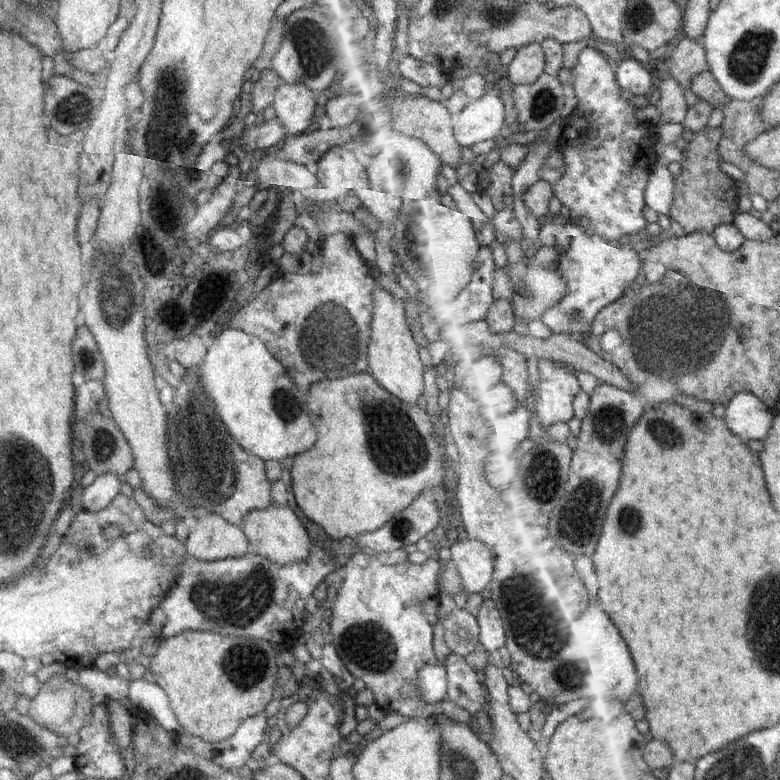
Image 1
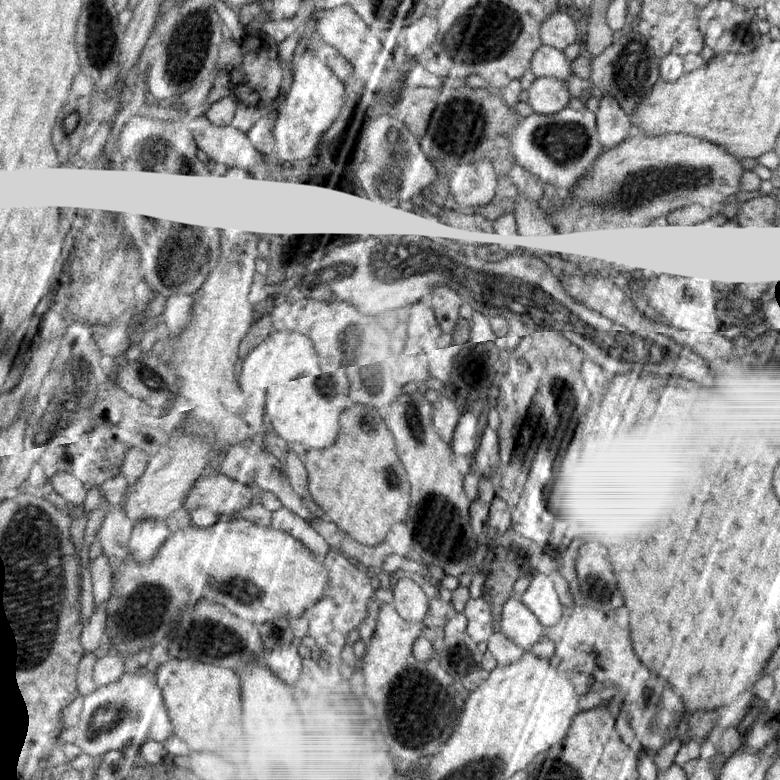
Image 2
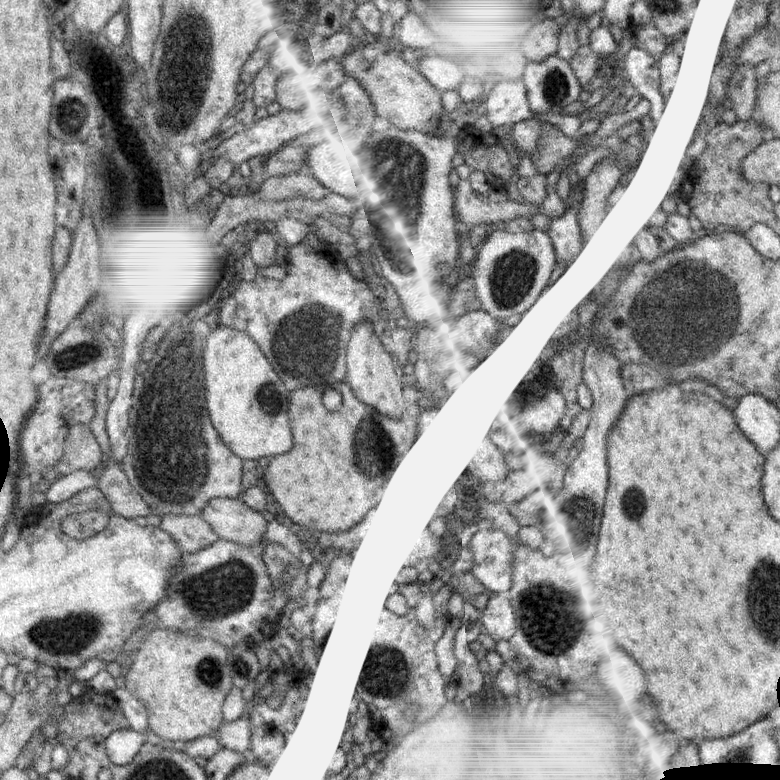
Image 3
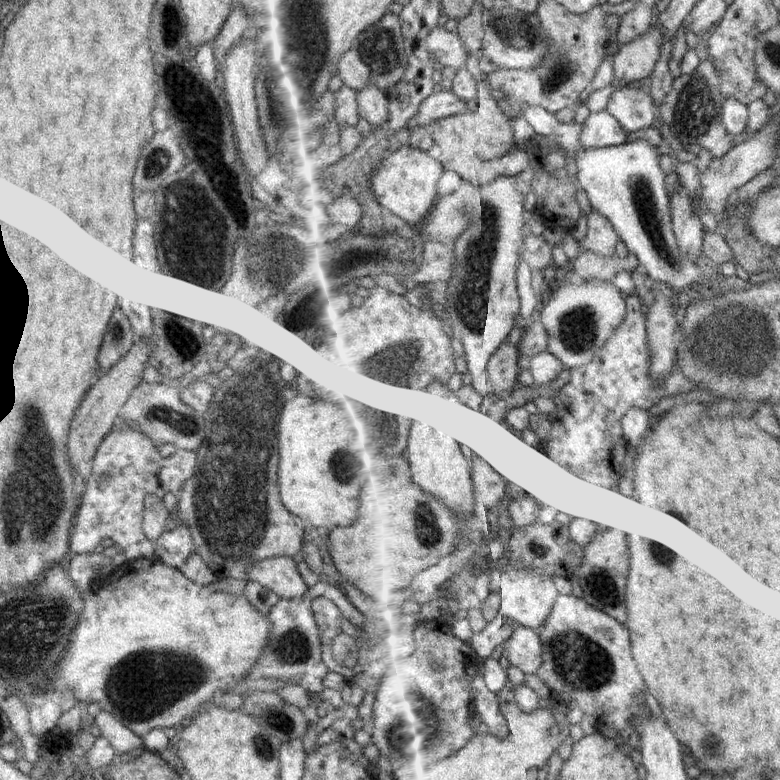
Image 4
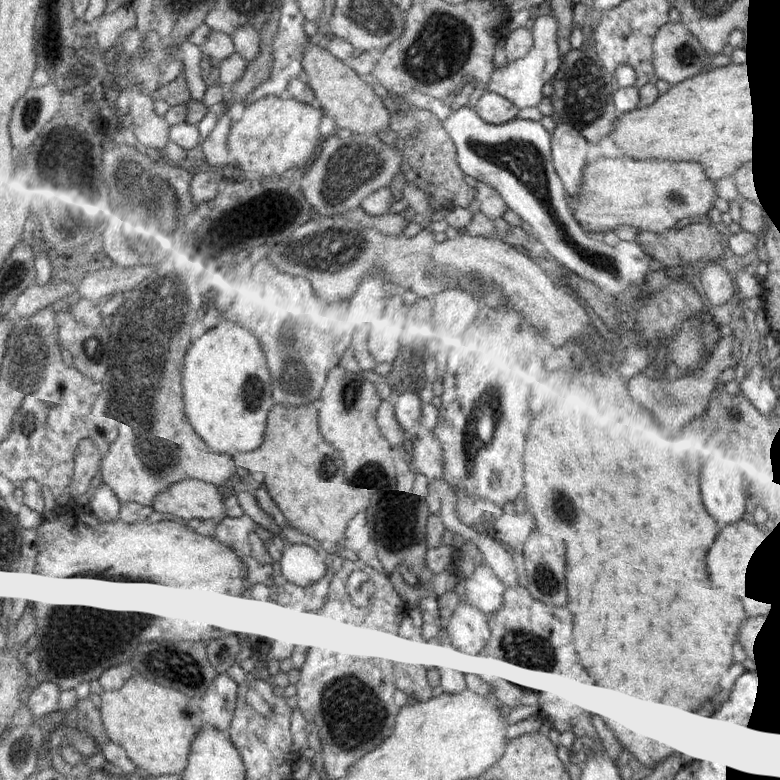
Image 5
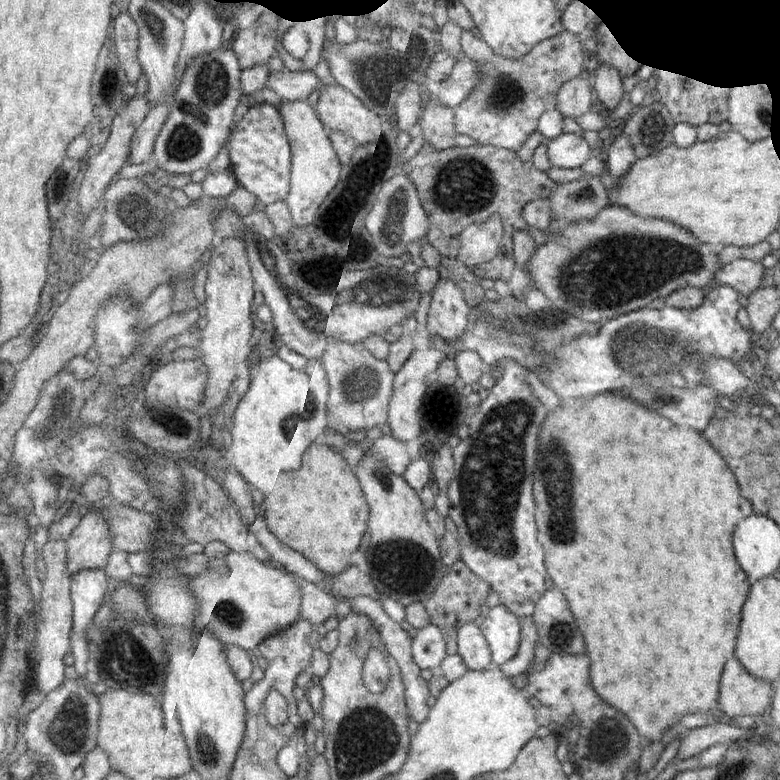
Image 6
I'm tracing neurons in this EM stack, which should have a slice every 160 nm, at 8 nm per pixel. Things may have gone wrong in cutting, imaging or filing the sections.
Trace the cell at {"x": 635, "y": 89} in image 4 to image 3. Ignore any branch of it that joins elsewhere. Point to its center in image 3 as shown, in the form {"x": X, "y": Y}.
{"x": 551, "y": 85}

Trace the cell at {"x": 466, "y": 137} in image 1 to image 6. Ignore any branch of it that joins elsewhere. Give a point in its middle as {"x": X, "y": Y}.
{"x": 568, "y": 150}

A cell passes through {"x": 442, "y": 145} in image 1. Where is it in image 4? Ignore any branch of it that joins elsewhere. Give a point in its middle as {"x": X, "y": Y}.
{"x": 467, "y": 144}

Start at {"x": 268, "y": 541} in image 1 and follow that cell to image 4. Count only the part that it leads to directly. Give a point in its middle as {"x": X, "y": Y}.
{"x": 281, "y": 576}

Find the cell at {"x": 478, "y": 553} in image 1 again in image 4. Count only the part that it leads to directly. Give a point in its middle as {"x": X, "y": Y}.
{"x": 524, "y": 596}

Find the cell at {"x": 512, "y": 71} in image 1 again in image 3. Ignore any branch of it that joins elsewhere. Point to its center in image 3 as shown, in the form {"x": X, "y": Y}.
{"x": 541, "y": 42}

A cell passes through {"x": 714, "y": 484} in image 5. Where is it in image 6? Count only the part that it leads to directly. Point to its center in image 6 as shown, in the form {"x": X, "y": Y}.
{"x": 759, "y": 548}

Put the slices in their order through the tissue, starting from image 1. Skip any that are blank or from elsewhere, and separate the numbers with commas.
1, 3, 4, 5, 2, 6

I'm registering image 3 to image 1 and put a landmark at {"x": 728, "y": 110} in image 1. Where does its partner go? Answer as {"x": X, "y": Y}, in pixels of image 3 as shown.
{"x": 755, "y": 111}

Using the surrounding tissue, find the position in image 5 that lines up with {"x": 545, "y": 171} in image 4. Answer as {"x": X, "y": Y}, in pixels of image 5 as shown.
{"x": 429, "y": 152}

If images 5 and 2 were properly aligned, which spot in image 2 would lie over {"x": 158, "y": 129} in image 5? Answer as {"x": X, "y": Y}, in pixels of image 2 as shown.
{"x": 202, "y": 115}

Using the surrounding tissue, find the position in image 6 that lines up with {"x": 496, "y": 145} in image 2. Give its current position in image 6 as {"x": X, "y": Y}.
{"x": 501, "y": 201}

